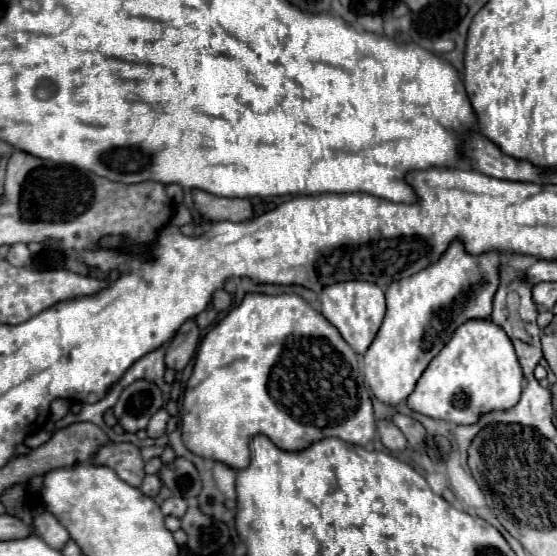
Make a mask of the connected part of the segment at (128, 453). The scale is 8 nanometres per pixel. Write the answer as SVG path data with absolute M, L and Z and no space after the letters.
M112 443L104 445L94 459L96 465L106 465L118 473L120 479L124 479L132 487L140 487L144 479L144 461L140 455L140 449L132 443Z

